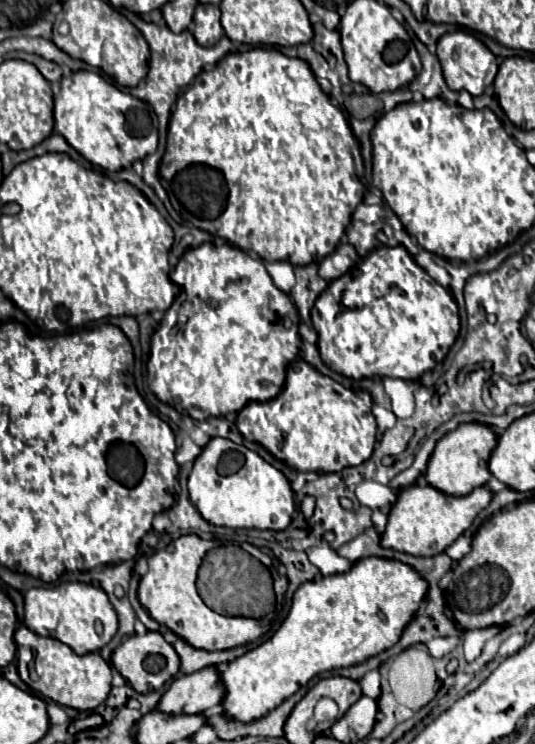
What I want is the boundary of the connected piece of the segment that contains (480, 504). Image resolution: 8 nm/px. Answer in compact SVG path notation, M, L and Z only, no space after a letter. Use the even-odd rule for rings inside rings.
M431 485L407 487L399 493L395 509L389 513L387 527L381 535L381 543L387 549L403 551L415 557L435 557L443 553L465 529L471 527L473 519L489 505L491 493L485 487L477 487L465 497L451 497L437 491Z

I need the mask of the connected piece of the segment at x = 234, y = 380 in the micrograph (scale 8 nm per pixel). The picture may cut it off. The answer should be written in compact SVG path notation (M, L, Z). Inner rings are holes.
M203 243L189 249L179 259L175 271L171 273L171 281L177 287L177 297L165 311L159 329L152 337L151 359L147 363L151 391L163 403L197 421L203 421L209 415L223 417L227 413L241 411L249 401L267 401L279 395L288 365L300 350L300 319L289 295L273 285L263 261L253 259L241 249L233 249L231 245ZM277 315L283 315L283 319L289 319L295 325L287 323L281 331L283 321L277 321Z

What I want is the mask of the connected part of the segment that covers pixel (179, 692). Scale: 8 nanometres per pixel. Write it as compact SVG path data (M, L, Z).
M207 667L173 681L169 691L161 695L157 709L169 715L197 715L207 707L221 703L223 693L225 689L219 681L217 669Z

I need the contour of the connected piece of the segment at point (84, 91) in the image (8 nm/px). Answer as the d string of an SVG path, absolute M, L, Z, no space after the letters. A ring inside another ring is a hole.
M77 71L61 79L61 91L55 97L54 130L67 139L67 143L79 151L87 161L99 165L107 171L119 171L133 165L133 161L143 159L157 149L157 131L153 131L153 121L147 103L135 99L129 93L119 91L115 85L107 83L95 71Z

